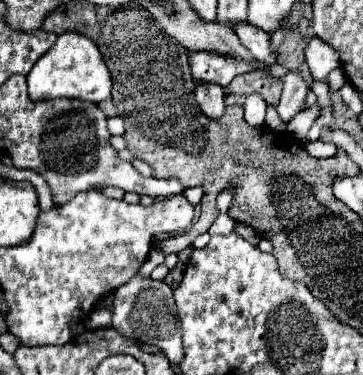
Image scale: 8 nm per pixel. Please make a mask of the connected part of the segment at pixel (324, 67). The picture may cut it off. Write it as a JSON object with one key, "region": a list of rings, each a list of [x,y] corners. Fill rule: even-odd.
{"region":[[[313,36],[305,48],[305,62],[313,74],[313,80],[327,80],[327,74],[339,68],[337,52],[317,36]]]}

